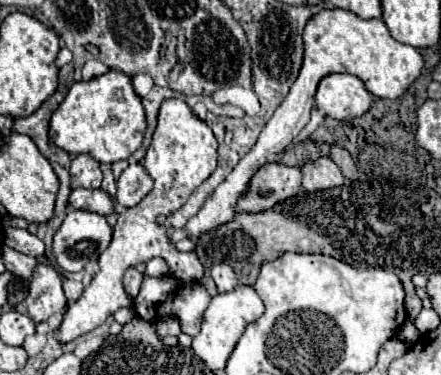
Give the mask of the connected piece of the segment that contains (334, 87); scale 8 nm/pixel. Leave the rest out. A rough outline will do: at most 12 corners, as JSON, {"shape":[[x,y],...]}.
{"shape":[[352,74],[318,84],[322,114],[348,122],[372,108],[372,94]]}

